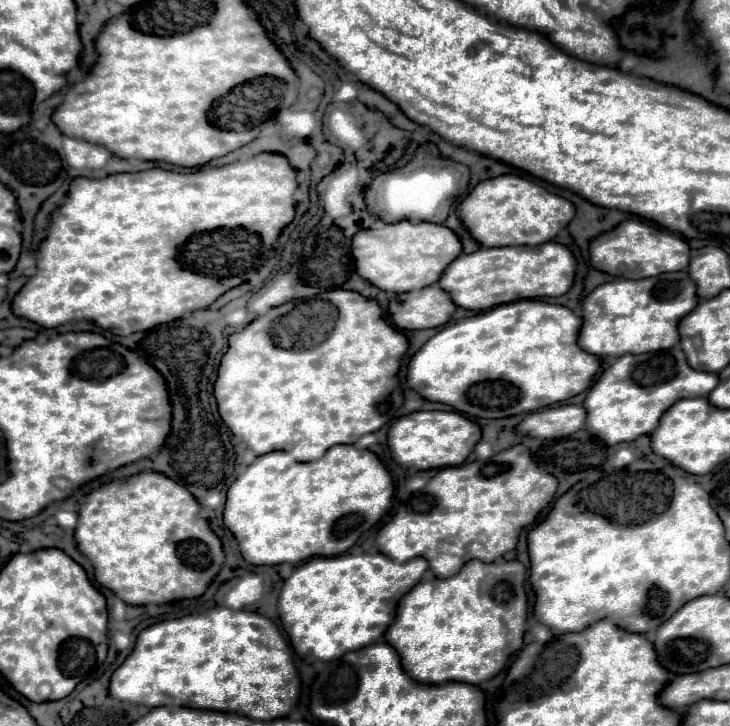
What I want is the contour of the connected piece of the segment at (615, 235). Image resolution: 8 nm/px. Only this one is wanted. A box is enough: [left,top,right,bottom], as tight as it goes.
[589,220,689,278]

